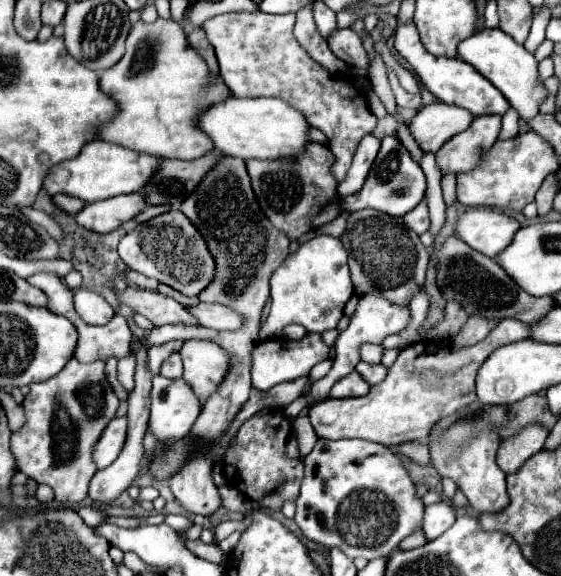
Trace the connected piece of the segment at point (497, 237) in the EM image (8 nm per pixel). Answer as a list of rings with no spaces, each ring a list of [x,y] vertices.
[[[469,209],[457,221],[457,237],[487,257],[511,245],[521,223],[493,209]]]

